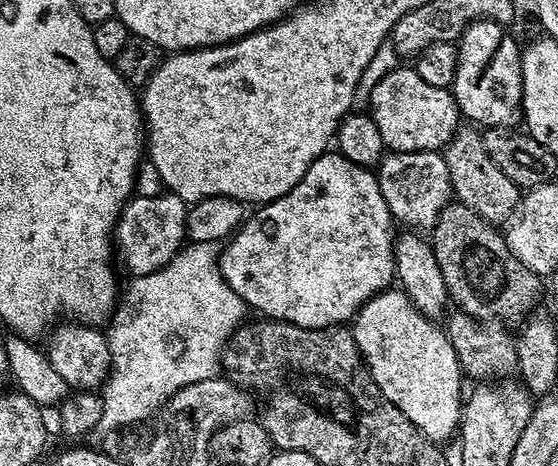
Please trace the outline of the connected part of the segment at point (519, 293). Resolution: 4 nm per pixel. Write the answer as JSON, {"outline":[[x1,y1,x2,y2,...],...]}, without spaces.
{"outline":[[452,202,445,206,445,210,441,210,434,228,430,229,429,239,431,249,435,251,435,257,441,266,441,274,445,277,445,286,450,303,458,311,469,314,475,320,481,320,481,314,479,314,481,312,481,302,475,300,473,296,469,296,469,290,465,294,465,270,469,270,471,262,483,262,483,254,481,254,481,260,479,260,479,252,485,252,489,248,495,256,499,256,503,260,505,274,507,274,507,280,509,280,507,290,501,298,503,300,501,304,507,306,509,314,513,314,522,321,540,307,538,304,541,277,533,270,529,270,529,266,517,262,517,258,513,258,513,254,509,250,506,239,500,233,498,236,495,232,498,231,477,214,473,214,473,210,469,210,469,206]]}

